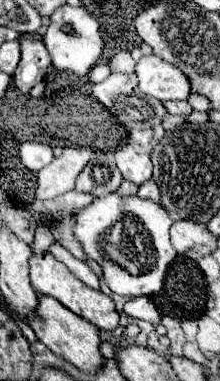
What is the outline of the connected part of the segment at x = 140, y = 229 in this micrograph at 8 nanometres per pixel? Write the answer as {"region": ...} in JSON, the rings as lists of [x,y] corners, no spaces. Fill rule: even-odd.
{"region":[[[109,194],[75,212],[73,218],[75,238],[79,240],[85,256],[101,266],[103,278],[115,294],[135,298],[151,296],[161,290],[167,268],[177,256],[169,242],[169,228],[173,224],[169,212],[139,196]]]}

